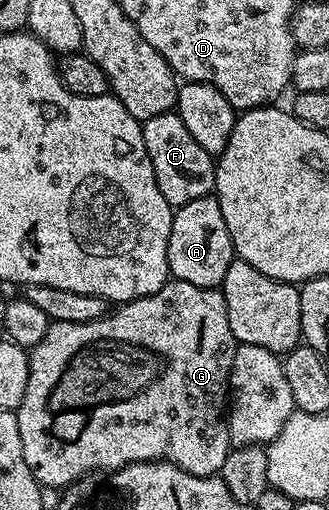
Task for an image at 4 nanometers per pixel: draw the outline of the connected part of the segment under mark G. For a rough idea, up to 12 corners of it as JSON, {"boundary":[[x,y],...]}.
{"boundary":[[169,280],[51,322],[17,411],[43,488],[218,475],[237,345]]}

